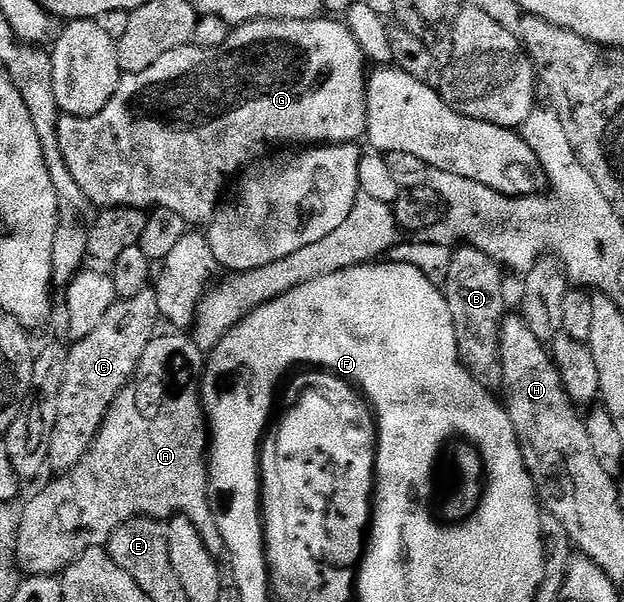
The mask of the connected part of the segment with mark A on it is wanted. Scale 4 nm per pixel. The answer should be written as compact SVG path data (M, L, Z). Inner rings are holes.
M156 335L155 339L149 342L149 346L145 346L145 354L141 354L141 362L137 366L135 377L123 387L121 394L117 394L115 405L110 408L107 416L103 419L101 430L95 436L94 442L91 443L91 449L85 454L85 458L81 458L81 462L77 462L77 466L73 466L68 472L56 475L54 477L55 481L52 484L45 485L31 501L27 500L24 503L24 517L21 521L21 530L17 537L16 562L28 577L55 576L62 573L63 569L68 568L78 556L85 554L85 550L106 546L113 534L113 530L117 530L125 522L140 518L150 518L160 522L166 522L172 516L189 518L189 522L193 522L193 526L197 526L197 534L201 534L205 546L209 546L212 554L216 558L224 555L223 539L221 538L221 530L217 526L213 497L211 495L209 425L207 414L203 411L203 390L201 385L203 382L203 369L205 367L205 353L196 346L194 339L190 335L171 335L175 336Z

